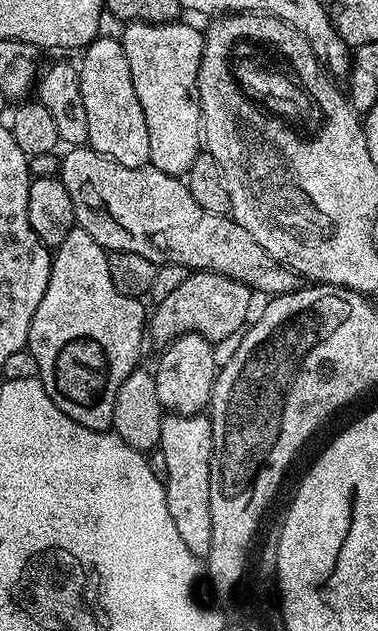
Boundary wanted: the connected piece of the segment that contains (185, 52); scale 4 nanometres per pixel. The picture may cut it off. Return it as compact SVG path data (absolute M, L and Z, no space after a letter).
M185 20L177 22L131 22L120 34L124 52L128 56L128 68L132 68L132 88L136 88L136 100L144 108L144 124L148 124L148 156L150 165L173 178L182 178L192 168L192 160L203 153L202 115L198 95L200 62L206 43L203 31L189 26Z

